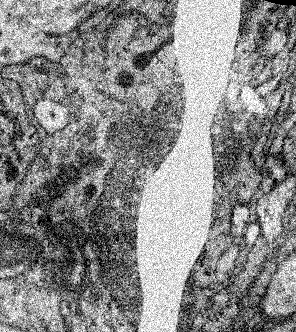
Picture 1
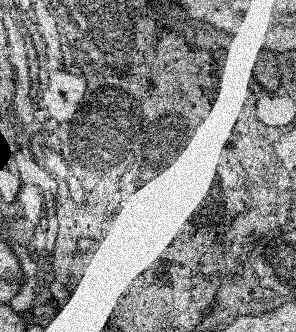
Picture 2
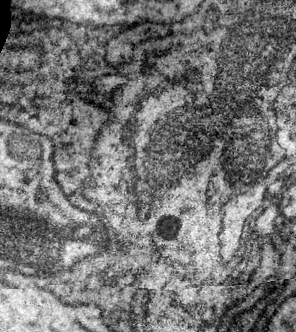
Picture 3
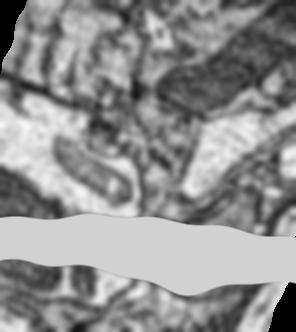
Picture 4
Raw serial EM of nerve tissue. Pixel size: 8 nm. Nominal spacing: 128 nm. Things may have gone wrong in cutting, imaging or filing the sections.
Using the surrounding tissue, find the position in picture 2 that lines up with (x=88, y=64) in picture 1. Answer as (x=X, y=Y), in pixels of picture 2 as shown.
(x=210, y=74)

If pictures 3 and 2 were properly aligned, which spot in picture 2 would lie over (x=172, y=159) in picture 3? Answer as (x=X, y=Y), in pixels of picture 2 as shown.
(x=161, y=150)

